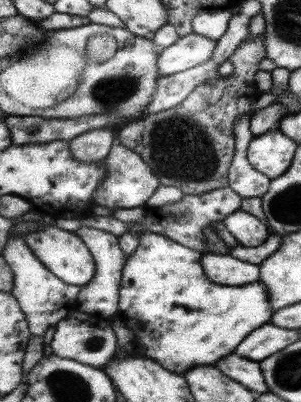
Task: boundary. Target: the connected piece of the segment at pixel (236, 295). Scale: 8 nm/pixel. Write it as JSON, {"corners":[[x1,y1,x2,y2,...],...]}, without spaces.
{"corners":[[141,232,139,241,139,247,126,258,122,269,118,316,128,326,135,342,145,349,143,358,155,360,165,370,184,376,189,368,214,366,221,358,233,353,253,330,270,322,273,308,267,288,260,280,243,286,215,284,204,275,203,255,199,251,153,232]]}

